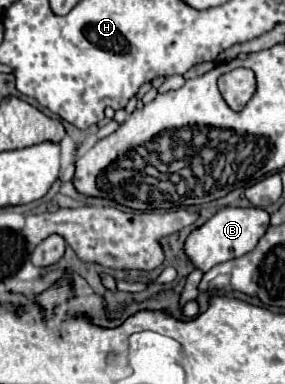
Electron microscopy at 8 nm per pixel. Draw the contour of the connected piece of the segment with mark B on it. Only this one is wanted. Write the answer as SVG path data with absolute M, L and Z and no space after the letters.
M225 207L225 209L219 209L201 227L193 229L189 233L189 237L185 239L183 249L185 249L185 255L189 257L189 261L197 269L209 271L217 263L229 261L233 257L243 257L245 253L249 253L257 245L257 241L263 237L267 227L269 227L269 213L259 209L259 207L249 207L249 209Z

